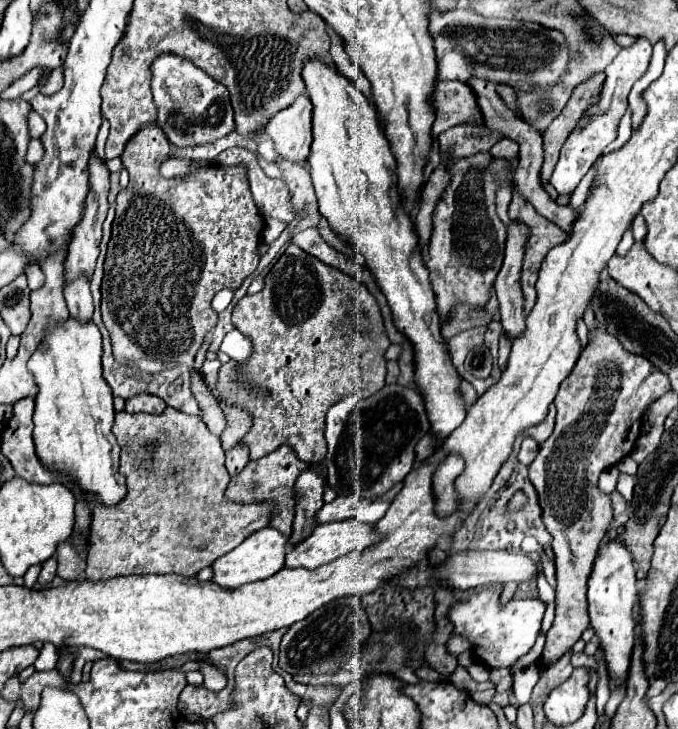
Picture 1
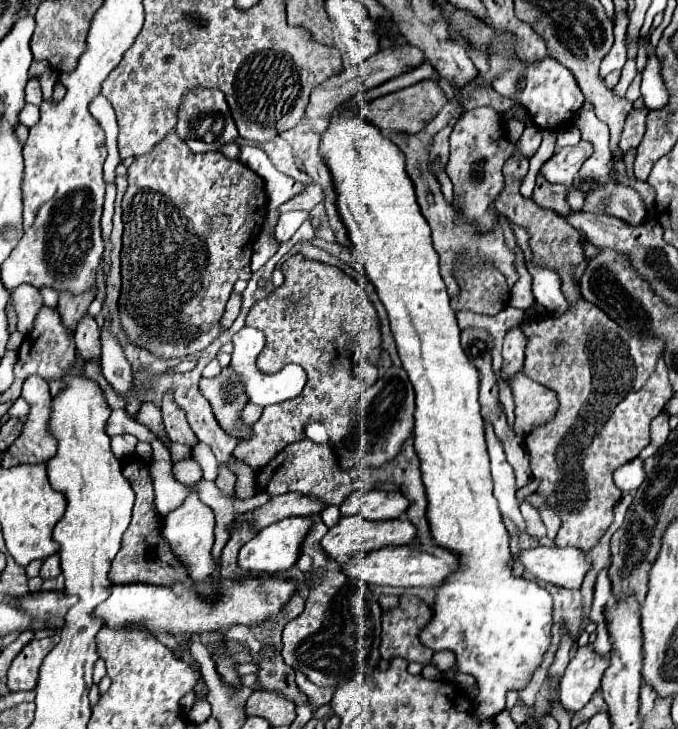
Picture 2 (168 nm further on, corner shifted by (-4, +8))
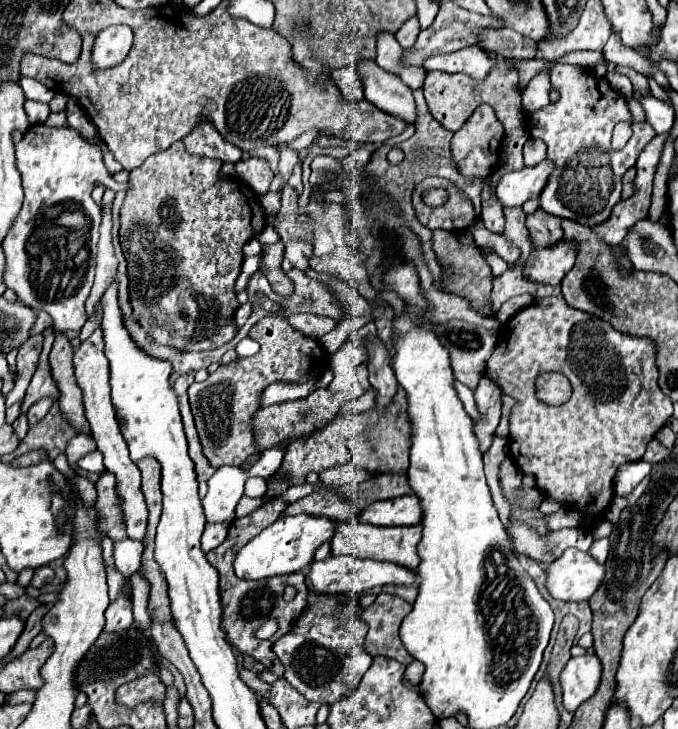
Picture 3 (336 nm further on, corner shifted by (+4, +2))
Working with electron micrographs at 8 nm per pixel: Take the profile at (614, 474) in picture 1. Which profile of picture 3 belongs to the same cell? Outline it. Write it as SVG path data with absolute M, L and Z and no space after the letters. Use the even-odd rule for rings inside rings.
M645 460L623 464L615 476L615 494L627 496L651 472L651 468L653 468L653 464L649 464Z

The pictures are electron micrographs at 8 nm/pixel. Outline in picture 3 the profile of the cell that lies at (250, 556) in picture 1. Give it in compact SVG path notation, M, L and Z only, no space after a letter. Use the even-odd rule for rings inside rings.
M299 514L299 516L283 516L277 522L273 522L271 526L267 526L261 534L257 534L253 540L249 540L235 558L235 576L241 580L261 580L261 578L269 578L269 576L281 576L281 574L291 574L291 572L299 572L303 568L307 568L313 562L315 550L323 544L329 542L335 534L335 522L331 518L325 516L307 516L307 514Z

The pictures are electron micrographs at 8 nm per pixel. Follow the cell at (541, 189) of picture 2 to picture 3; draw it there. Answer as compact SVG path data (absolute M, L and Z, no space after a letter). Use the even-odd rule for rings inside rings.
M543 210L527 216L525 226L529 230L533 248L551 248L559 242L559 238L563 238L561 218L551 218L549 214L543 214Z

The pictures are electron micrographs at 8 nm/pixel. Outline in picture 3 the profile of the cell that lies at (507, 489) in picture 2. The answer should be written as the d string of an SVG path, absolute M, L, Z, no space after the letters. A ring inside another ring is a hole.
M455 380L455 390L457 390L457 396L459 396L459 400L463 402L463 408L465 408L465 412L471 416L471 418L477 418L477 410L475 410L475 402L473 402L473 392L469 390L469 388L465 388L461 382L457 382Z

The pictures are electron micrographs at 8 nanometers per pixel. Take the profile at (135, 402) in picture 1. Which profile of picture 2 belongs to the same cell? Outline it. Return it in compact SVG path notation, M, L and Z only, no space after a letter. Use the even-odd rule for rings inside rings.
M141 402L135 418L137 418L141 424L147 426L147 428L163 442L167 442L167 446L169 446L169 440L167 440L162 412L159 406L155 406L153 402Z

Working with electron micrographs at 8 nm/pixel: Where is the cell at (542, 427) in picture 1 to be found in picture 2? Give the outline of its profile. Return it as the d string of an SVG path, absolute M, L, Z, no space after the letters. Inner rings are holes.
M517 372L509 378L509 386L515 398L515 432L525 438L533 428L547 424L557 412L557 394L535 380L529 380L525 372Z

